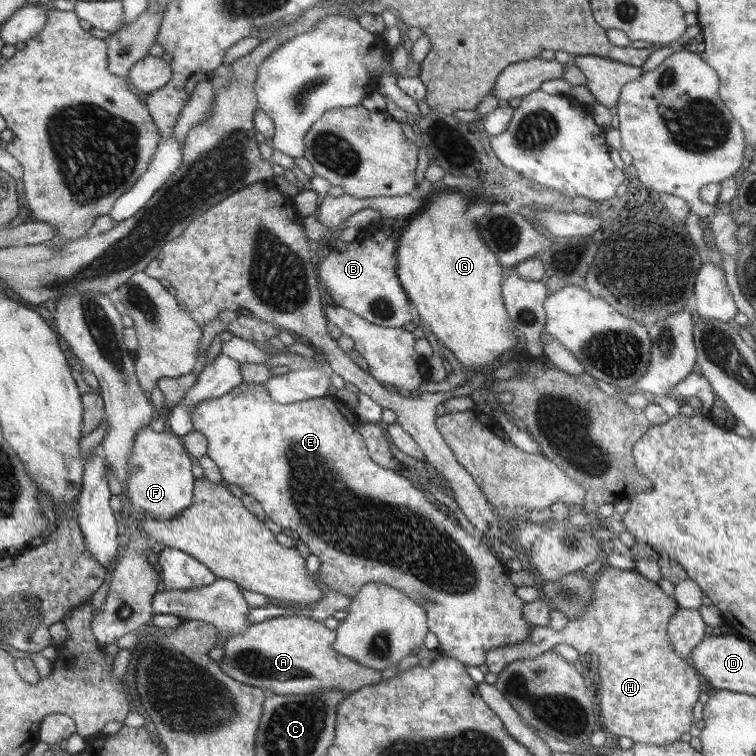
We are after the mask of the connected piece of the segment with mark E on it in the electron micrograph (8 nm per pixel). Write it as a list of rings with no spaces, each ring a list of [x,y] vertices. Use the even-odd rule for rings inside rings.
[[[242,383],[240,386],[231,389],[227,394],[223,394],[223,396],[199,401],[199,404],[193,408],[193,412],[189,414],[189,419],[193,430],[205,436],[207,442],[206,456],[217,465],[222,481],[238,490],[240,494],[255,498],[266,517],[273,524],[281,529],[291,528],[297,534],[298,540],[307,547],[308,553],[317,558],[319,565],[315,572],[315,579],[324,591],[328,589],[337,590],[337,592],[345,594],[352,600],[360,591],[360,588],[370,582],[380,582],[381,584],[388,584],[391,588],[396,588],[399,592],[403,592],[409,600],[424,607],[429,632],[433,632],[438,640],[438,652],[442,656],[461,661],[463,665],[479,666],[479,664],[484,663],[484,654],[490,648],[524,641],[528,637],[528,630],[532,626],[525,623],[521,618],[520,612],[523,602],[513,594],[515,588],[511,586],[511,580],[507,578],[507,570],[505,570],[505,576],[503,576],[503,566],[489,554],[487,547],[483,546],[485,538],[479,542],[478,538],[465,534],[459,528],[459,522],[455,518],[451,520],[449,516],[439,512],[431,502],[427,502],[423,498],[421,490],[413,488],[413,484],[409,480],[395,474],[395,471],[391,471],[391,469],[383,470],[383,467],[379,468],[375,462],[371,462],[369,456],[367,456],[365,444],[363,444],[363,440],[357,432],[359,422],[353,416],[353,410],[349,414],[351,422],[349,422],[347,416],[343,416],[343,412],[347,412],[347,408],[341,402],[335,402],[335,398],[331,396],[313,398],[292,404],[277,404],[277,401],[274,401],[265,390],[264,385]]]

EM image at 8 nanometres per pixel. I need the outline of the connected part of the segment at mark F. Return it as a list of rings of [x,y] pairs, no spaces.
[[[146,426],[134,432],[128,454],[127,498],[133,507],[151,518],[173,518],[192,503],[193,482],[196,481],[191,476],[191,460],[187,452],[183,454],[181,443],[169,430],[153,432]]]

